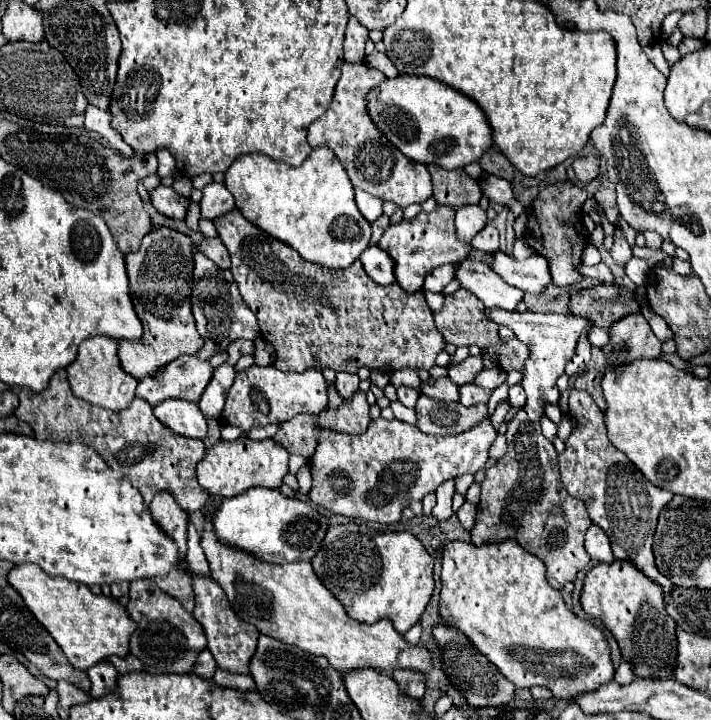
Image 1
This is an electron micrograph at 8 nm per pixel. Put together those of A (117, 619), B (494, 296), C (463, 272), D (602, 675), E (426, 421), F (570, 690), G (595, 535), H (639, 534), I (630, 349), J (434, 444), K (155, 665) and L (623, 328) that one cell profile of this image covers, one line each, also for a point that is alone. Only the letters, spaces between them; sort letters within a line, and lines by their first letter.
A
B C
D F
E
G
H
I L
J
K

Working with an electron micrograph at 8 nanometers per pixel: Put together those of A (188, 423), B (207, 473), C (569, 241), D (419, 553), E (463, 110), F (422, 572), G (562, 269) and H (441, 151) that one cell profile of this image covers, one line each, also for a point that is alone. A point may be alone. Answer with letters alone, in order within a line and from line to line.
A
B
C G
D F
E H

